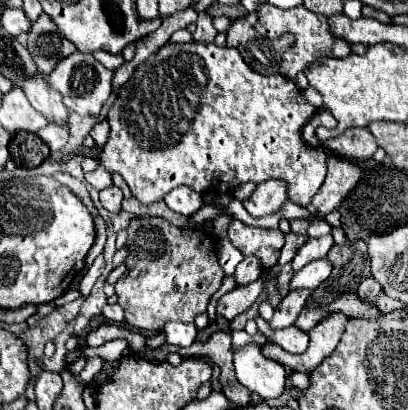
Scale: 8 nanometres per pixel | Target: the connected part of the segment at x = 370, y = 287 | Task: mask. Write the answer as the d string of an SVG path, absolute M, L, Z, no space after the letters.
M367 276L367 278L359 284L357 294L359 294L361 298L375 300L375 298L377 298L377 294L381 294L381 286L379 286L379 282L377 282L377 280L373 280L373 276Z

